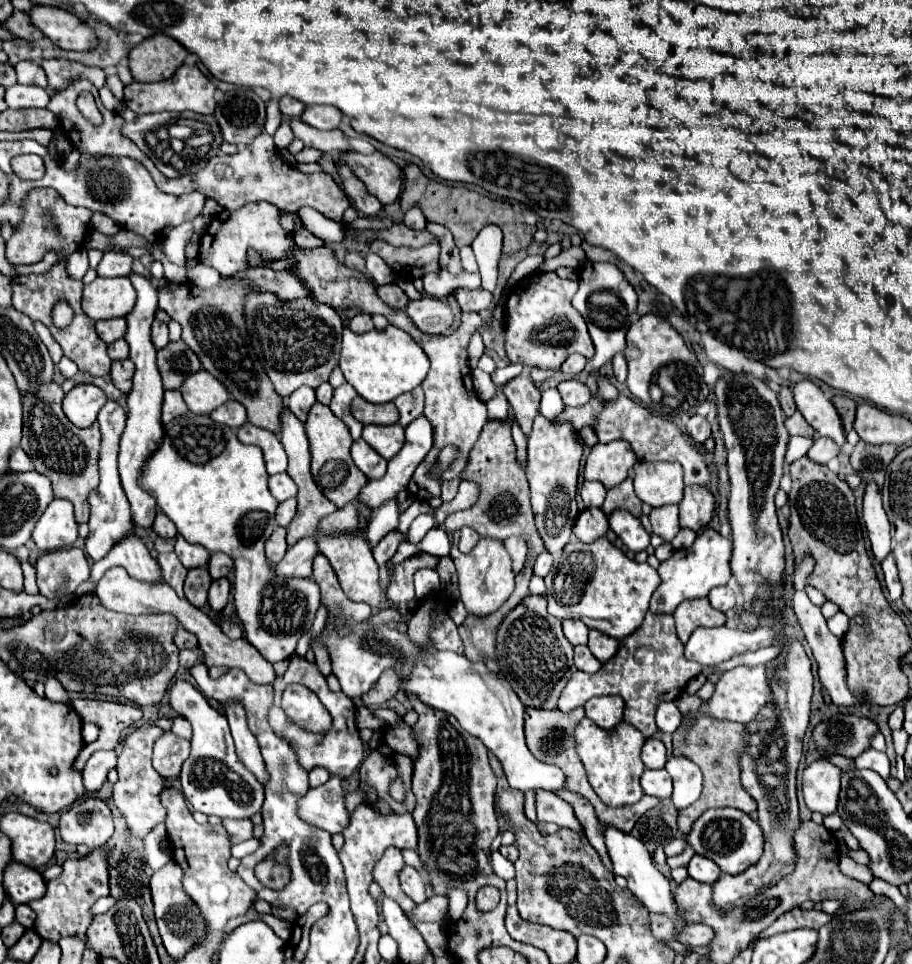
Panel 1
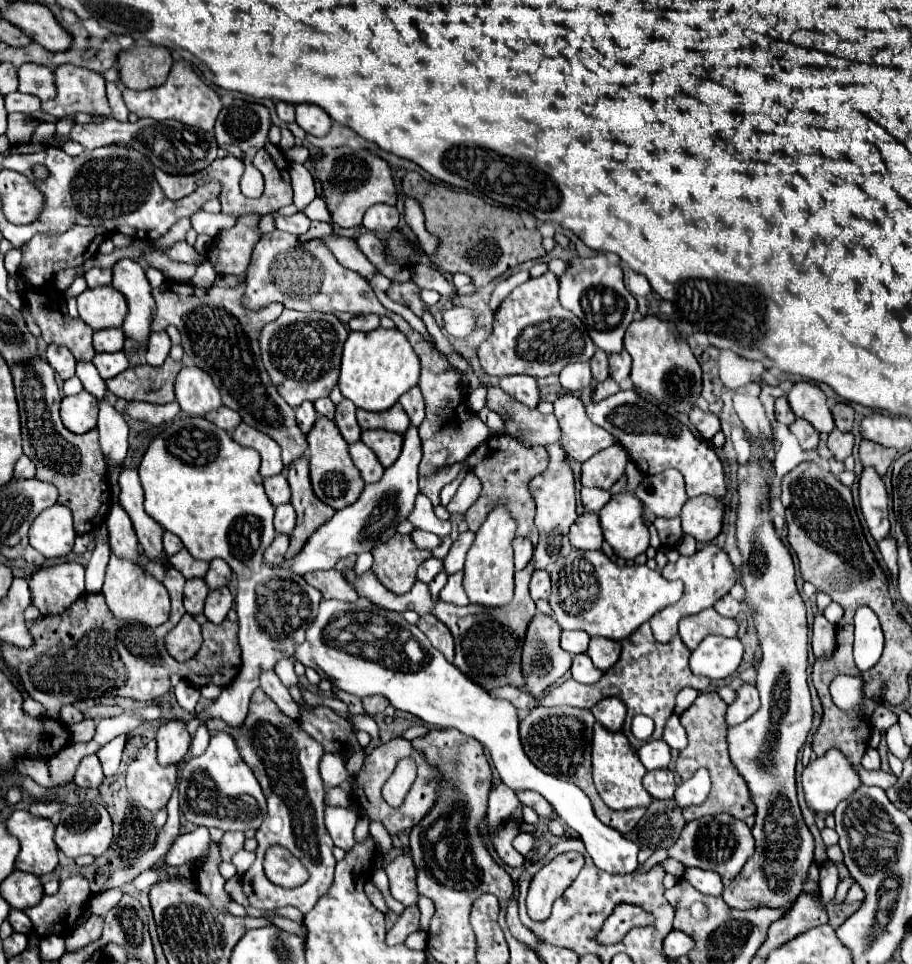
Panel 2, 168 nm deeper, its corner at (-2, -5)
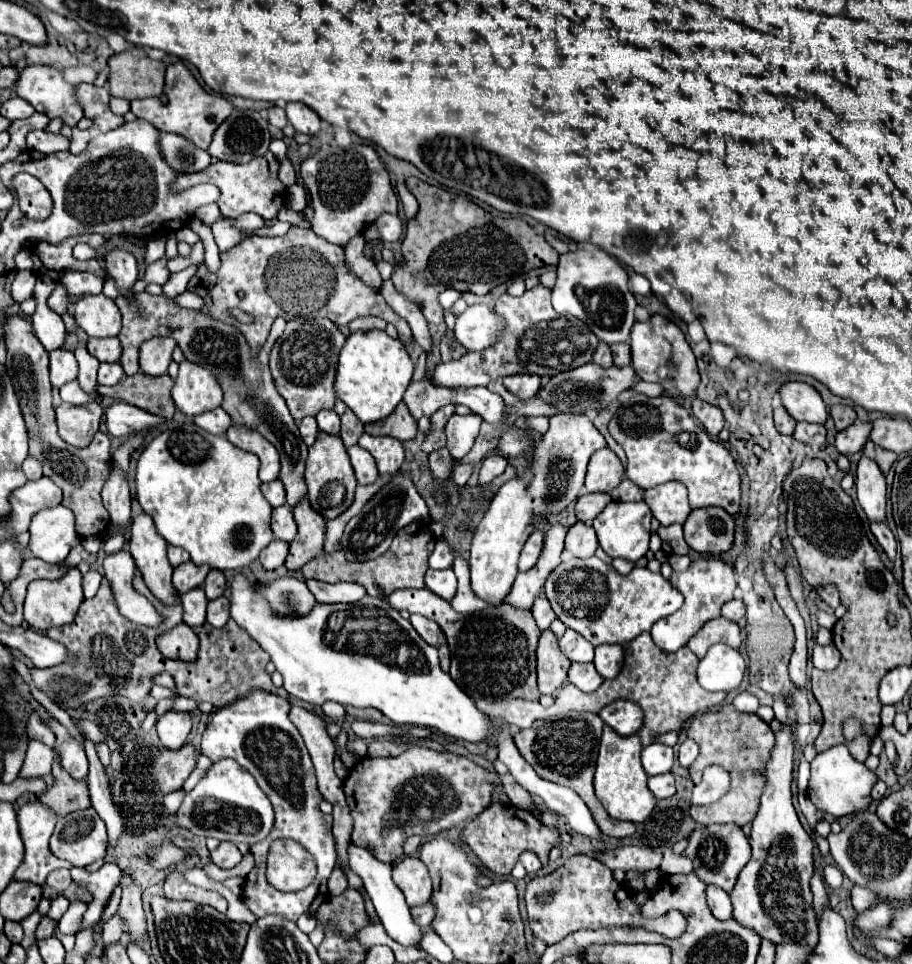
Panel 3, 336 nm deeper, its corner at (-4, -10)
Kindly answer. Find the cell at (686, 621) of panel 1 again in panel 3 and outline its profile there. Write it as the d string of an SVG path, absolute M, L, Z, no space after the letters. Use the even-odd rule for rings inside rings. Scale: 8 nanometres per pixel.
M715 618L715 620L703 624L703 628L687 642L687 646L691 648L691 652L697 658L703 658L705 652L709 650L709 646L717 644L717 642L725 642L731 648L739 648L741 646L739 626L725 618Z

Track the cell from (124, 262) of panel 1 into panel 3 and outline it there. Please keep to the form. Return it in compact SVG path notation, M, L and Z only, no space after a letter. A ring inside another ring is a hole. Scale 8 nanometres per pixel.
M65 272L61 276L61 282L65 284L69 294L83 296L83 294L99 294L105 278L99 278L97 274L91 272Z

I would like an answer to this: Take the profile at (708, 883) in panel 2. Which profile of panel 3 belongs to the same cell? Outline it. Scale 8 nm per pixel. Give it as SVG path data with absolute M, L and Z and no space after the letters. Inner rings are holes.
M707 886L705 894L707 894L707 904L709 904L715 918L727 920L733 916L731 914L731 900L725 890L719 890L717 886Z

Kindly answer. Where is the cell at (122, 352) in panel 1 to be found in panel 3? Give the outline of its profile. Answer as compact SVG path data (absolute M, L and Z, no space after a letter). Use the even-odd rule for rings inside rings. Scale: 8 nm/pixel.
M119 362L101 364L99 366L99 378L97 378L97 382L105 384L105 386L115 386L123 376L125 376L125 372L123 372L123 368L121 368Z

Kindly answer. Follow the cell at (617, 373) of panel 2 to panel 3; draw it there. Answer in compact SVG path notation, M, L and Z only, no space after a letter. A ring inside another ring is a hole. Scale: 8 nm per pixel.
M613 344L611 346L611 352L613 352L613 364L615 366L627 366L631 364L631 350L629 350L629 344Z

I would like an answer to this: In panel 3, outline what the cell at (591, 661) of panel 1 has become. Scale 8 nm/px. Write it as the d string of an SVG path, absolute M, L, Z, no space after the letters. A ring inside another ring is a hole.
M575 662L569 668L569 682L575 684L583 692L595 692L601 686L603 678L599 676L599 672L595 670L593 664L577 664Z

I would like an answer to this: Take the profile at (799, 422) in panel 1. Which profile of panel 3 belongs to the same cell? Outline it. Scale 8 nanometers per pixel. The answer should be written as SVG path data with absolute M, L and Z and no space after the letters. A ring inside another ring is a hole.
M799 422L795 432L793 432L793 438L803 442L803 444L809 444L809 446L817 446L821 448L825 444L825 426L819 426L819 424L807 424L807 422Z

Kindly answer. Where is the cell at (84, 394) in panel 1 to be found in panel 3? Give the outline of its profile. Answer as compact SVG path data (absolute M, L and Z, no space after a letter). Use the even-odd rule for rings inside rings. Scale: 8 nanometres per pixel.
M87 402L83 406L61 404L57 410L57 426L59 436L71 446L85 448L93 440L99 430L99 420L103 414L103 406L99 402Z

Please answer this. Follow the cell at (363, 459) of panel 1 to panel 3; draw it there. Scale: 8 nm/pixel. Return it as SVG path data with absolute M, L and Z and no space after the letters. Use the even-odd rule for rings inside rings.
M351 446L351 448L347 448L347 454L351 458L351 464L353 464L359 484L371 486L371 482L377 482L377 478L379 478L377 464L367 450L363 450L361 446Z

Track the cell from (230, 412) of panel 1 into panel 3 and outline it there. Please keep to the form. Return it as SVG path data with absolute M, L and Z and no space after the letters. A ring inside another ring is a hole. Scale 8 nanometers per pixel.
M217 408L217 410L211 410L207 414L199 414L193 418L195 424L211 434L225 434L227 432L227 426L231 426L231 418L229 414L223 410L223 408Z

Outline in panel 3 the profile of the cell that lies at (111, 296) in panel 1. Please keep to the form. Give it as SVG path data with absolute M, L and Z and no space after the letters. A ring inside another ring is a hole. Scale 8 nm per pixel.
M105 294L81 296L75 302L75 320L89 336L97 338L117 336L121 330L121 312Z

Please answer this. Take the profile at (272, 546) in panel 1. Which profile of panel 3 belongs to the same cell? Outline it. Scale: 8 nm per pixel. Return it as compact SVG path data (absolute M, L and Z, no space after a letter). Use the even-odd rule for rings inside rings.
M273 540L267 548L263 548L259 560L267 570L275 570L285 564L287 554L289 554L289 544L283 540Z

